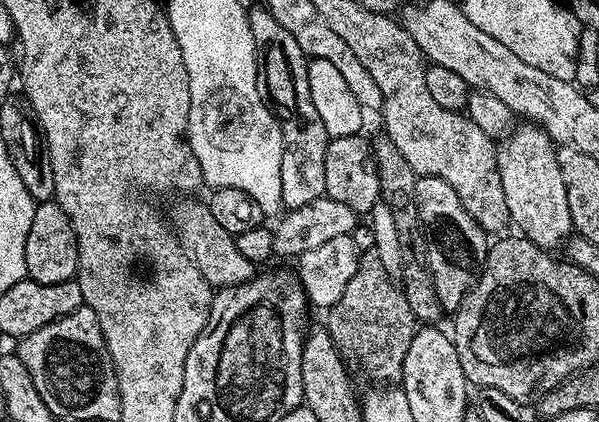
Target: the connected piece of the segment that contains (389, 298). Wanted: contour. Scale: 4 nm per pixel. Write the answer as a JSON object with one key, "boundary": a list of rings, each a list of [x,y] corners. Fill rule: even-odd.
{"boundary":[[[374,250],[366,251],[358,258],[355,277],[351,277],[347,289],[343,289],[343,297],[339,297],[334,307],[328,308],[327,315],[327,330],[333,336],[337,350],[346,360],[354,359],[371,378],[381,382],[378,384],[393,385],[400,380],[403,373],[403,357],[407,357],[407,348],[411,345],[413,333],[419,323],[411,313],[411,305],[407,305],[407,297],[383,267]]]}

